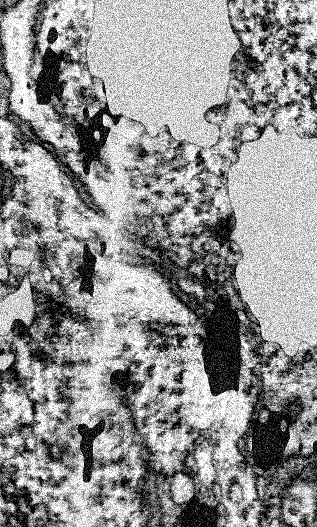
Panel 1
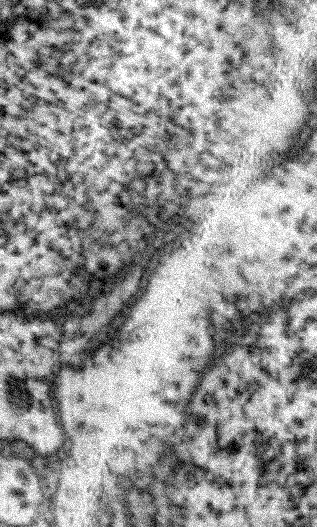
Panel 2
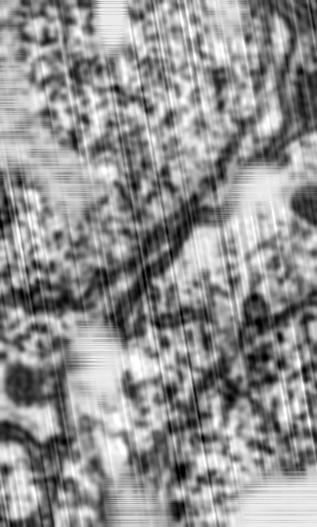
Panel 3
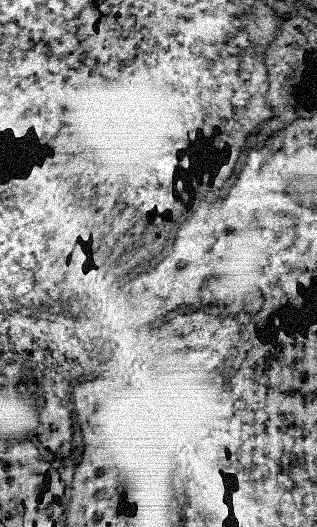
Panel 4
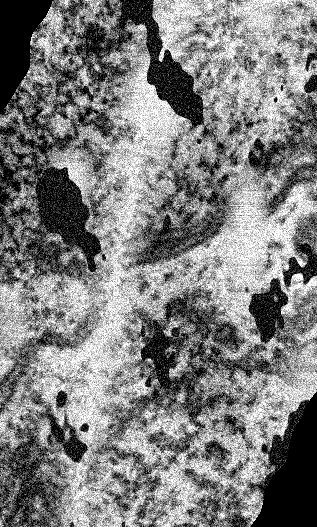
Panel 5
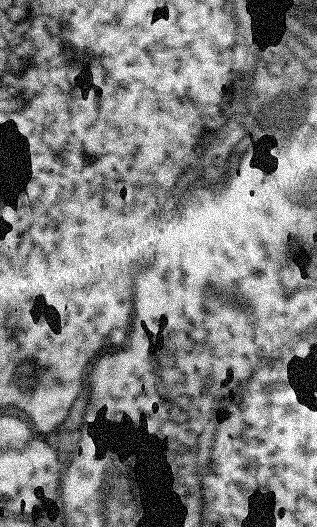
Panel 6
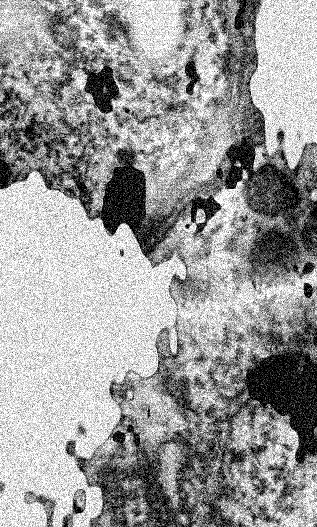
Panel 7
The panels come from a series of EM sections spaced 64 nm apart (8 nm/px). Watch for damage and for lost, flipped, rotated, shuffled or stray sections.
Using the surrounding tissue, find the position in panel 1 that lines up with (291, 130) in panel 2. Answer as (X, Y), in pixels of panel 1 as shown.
(33, 120)

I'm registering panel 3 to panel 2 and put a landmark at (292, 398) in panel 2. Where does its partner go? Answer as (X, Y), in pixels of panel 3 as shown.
(289, 401)

